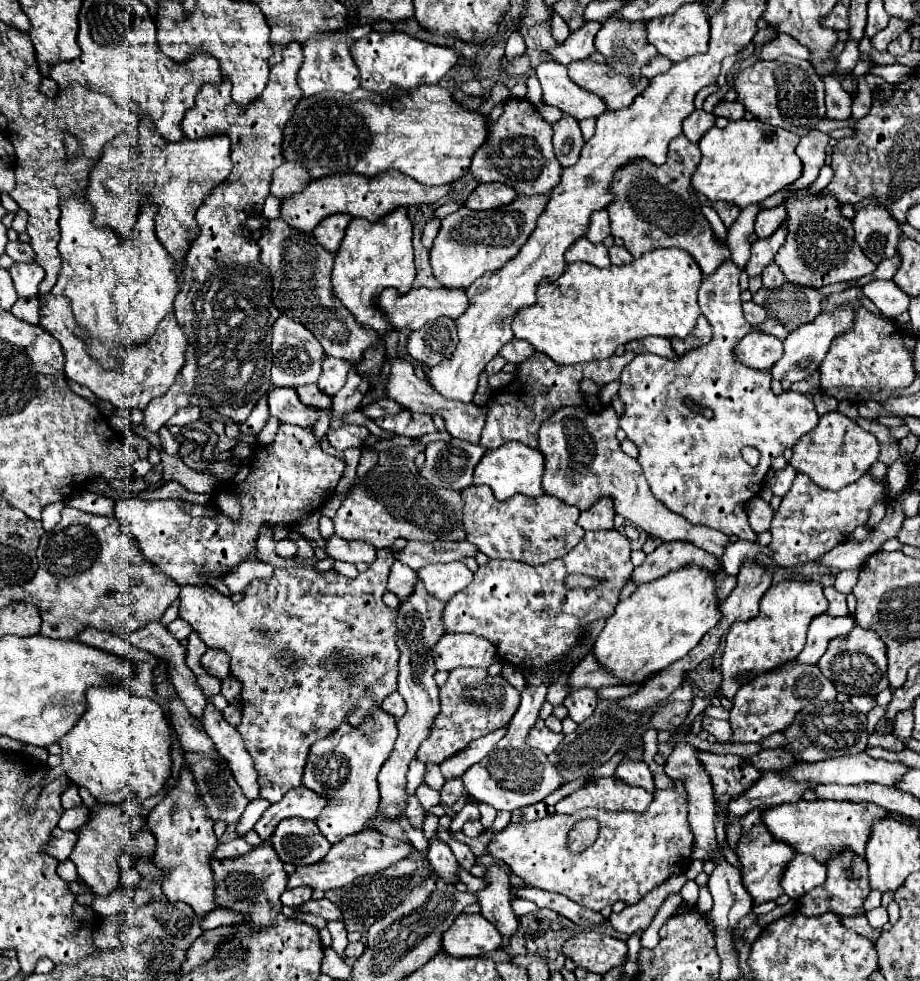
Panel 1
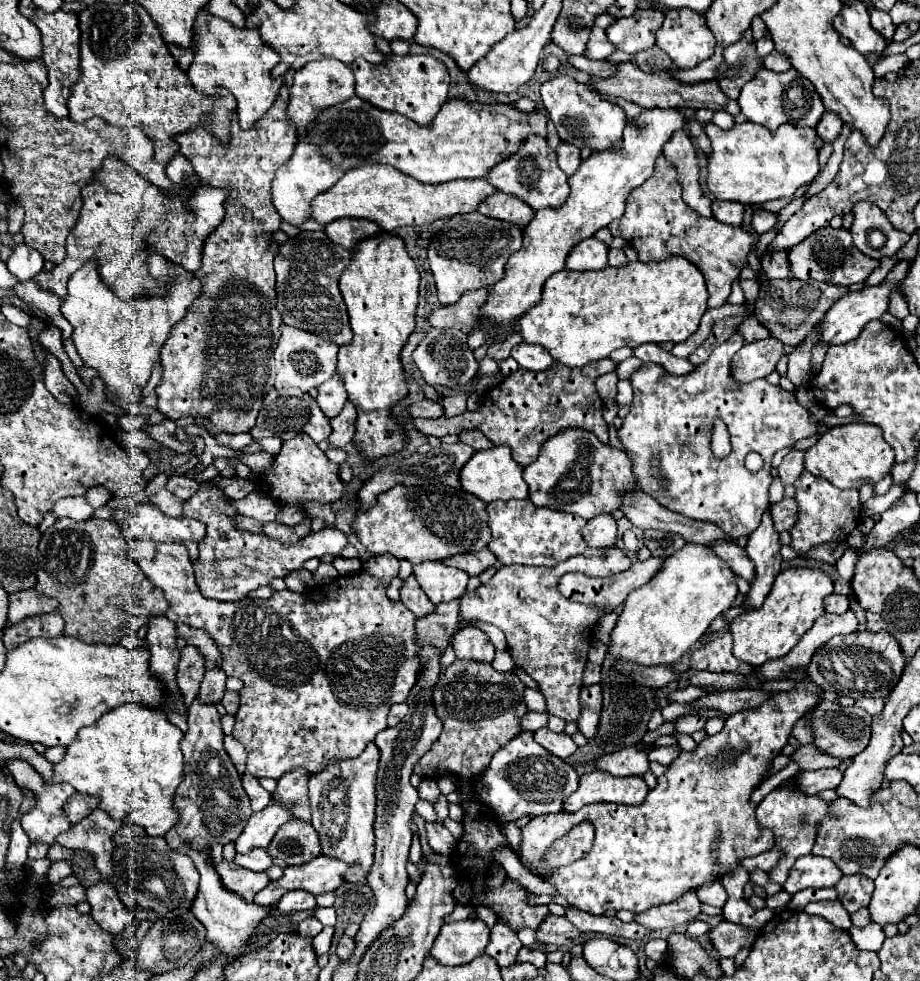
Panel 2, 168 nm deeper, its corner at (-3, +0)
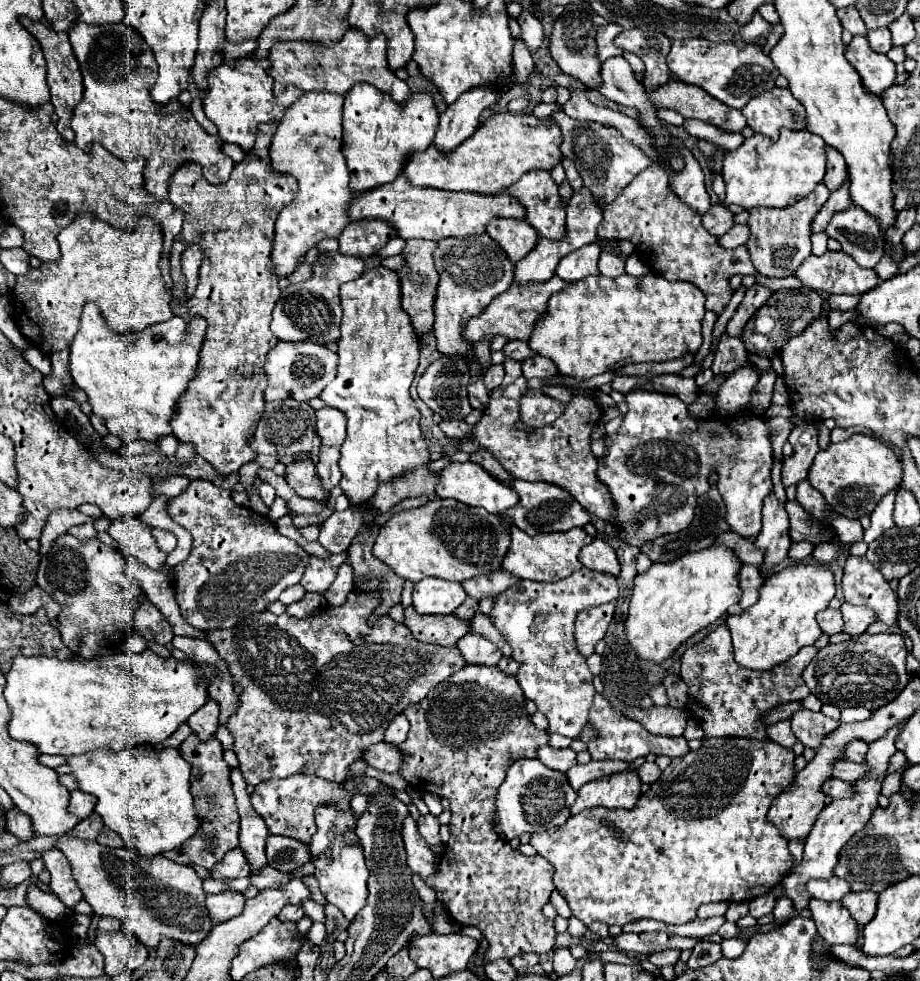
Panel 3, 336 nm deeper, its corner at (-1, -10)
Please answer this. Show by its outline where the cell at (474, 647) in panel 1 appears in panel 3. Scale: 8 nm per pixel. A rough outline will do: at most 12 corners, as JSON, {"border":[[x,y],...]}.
{"border":[[468,632],[458,640],[466,664],[496,666],[502,652],[486,636]]}

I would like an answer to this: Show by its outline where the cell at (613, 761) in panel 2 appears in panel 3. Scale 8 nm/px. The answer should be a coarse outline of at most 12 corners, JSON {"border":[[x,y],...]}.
{"border":[[590,762],[572,766],[566,776],[574,790],[586,782],[630,770],[626,762]]}

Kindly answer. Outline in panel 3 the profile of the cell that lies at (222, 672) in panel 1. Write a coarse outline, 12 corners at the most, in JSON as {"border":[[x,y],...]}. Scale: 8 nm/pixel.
{"border":[[204,704],[188,720],[192,732],[208,742],[218,730],[218,704]]}

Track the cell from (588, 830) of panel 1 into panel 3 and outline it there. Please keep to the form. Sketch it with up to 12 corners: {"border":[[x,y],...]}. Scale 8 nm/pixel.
{"border":[[498,666],[406,708],[400,776],[450,800],[424,880],[488,940],[554,948],[554,868],[494,832],[496,792],[550,736]]}

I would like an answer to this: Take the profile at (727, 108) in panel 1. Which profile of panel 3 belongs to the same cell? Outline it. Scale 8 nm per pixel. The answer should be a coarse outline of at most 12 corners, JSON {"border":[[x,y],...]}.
{"border":[[680,80],[650,92],[658,108],[742,132],[740,110]]}

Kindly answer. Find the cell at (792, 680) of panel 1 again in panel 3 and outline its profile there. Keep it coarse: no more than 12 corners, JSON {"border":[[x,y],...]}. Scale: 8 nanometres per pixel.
{"border":[[708,738],[632,810],[530,844],[586,926],[686,924],[792,872],[772,740]]}

